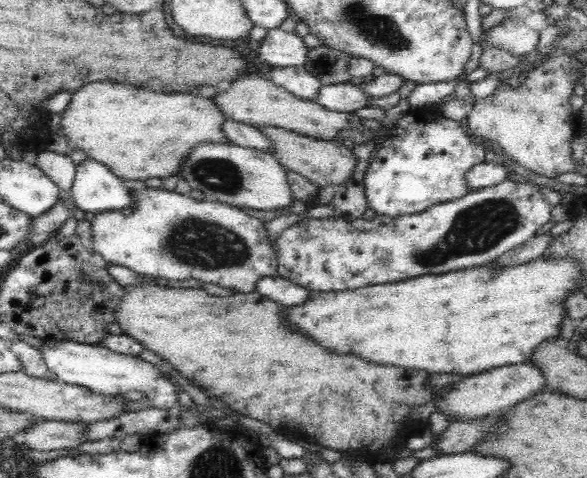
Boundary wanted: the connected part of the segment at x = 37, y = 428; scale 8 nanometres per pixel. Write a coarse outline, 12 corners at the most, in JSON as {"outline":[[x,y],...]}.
{"outline":[[35,421],[23,430],[33,450],[57,450],[87,440],[87,425]]}

